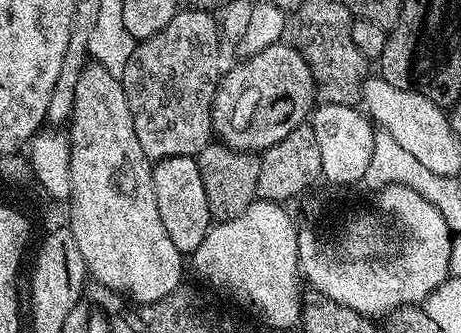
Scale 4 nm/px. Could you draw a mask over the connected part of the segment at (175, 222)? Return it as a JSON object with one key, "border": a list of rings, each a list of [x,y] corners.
{"border":[[[190,155],[160,159],[153,164],[151,171],[160,221],[163,222],[168,237],[183,255],[193,254],[210,230],[213,220],[213,215],[208,209],[208,199],[200,178],[197,158]]]}

